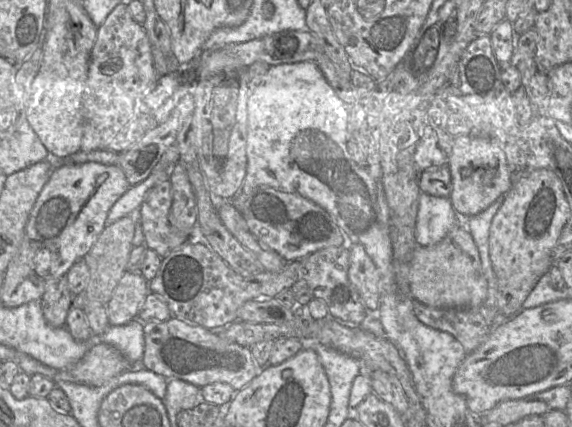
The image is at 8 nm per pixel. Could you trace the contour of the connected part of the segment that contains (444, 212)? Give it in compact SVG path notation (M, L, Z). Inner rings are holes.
M421 191L415 224L417 246L427 247L439 243L454 227L466 226L466 219L455 212L449 198Z

